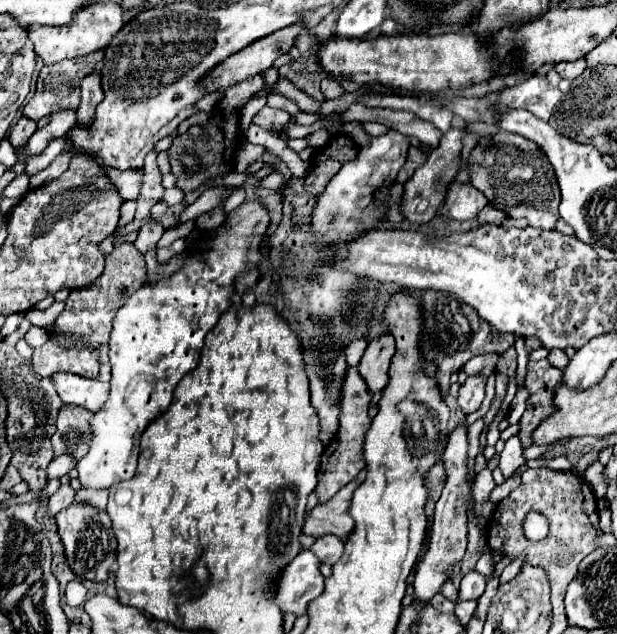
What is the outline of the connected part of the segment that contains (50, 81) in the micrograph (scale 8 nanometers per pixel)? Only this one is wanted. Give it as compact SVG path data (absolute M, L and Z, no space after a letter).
M98 54L90 56L88 68L70 68L64 72L64 66L58 64L44 66L38 74L38 84L32 100L24 106L24 116L32 120L40 120L42 116L50 116L52 112L58 112L62 108L78 108L80 104L80 80L94 72L96 60L100 60Z

